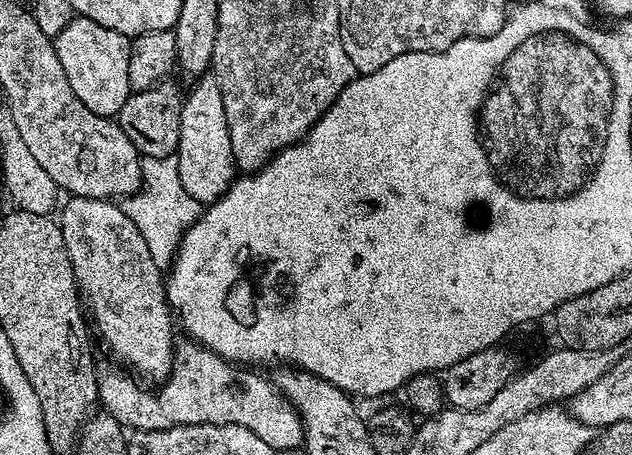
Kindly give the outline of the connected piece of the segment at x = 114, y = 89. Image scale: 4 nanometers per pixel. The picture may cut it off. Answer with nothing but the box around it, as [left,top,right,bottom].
[54,17,132,116]

